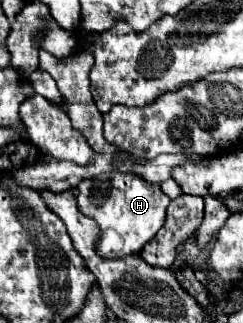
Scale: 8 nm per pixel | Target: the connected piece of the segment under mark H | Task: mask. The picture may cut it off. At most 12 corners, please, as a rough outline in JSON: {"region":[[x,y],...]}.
{"region":[[119,164],[77,186],[103,258],[139,254],[171,198]]}

